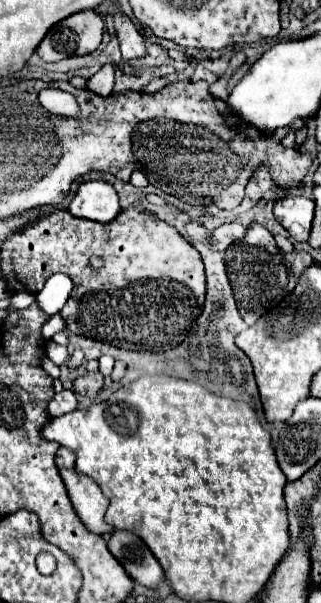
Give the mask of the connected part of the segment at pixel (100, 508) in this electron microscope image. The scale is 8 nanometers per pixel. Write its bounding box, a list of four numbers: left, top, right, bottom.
[59,469,113,533]

